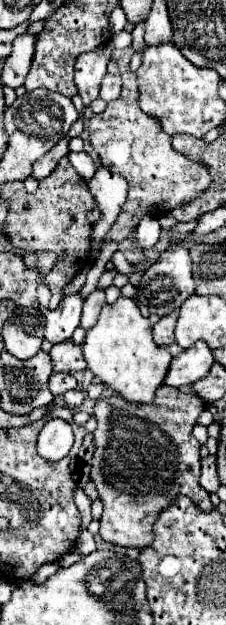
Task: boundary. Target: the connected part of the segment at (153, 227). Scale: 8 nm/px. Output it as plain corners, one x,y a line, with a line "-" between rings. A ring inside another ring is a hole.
144,215
136,227
136,239
144,249
152,249
160,237
160,223
152,215

